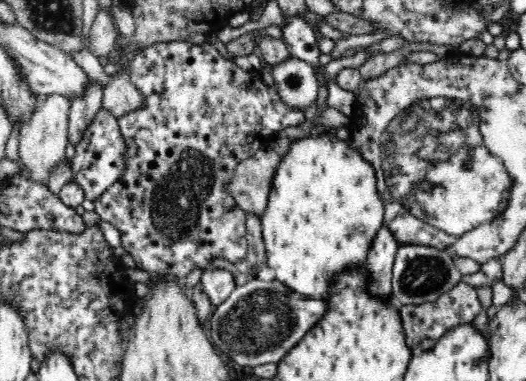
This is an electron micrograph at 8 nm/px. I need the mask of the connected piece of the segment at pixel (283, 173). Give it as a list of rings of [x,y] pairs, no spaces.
[[[313,132],[310,136],[297,138],[291,141],[287,152],[280,157],[280,162],[273,174],[273,187],[271,187],[269,193],[267,208],[260,217],[267,265],[275,269],[277,280],[289,286],[289,289],[307,298],[322,300],[326,296],[328,289],[332,287],[336,273],[339,270],[347,266],[350,268],[353,264],[361,265],[366,263],[369,249],[373,245],[373,237],[381,229],[381,225],[384,225],[384,209],[384,203],[378,193],[376,171],[373,165],[361,155],[357,146],[348,140],[341,140],[336,132]]]

